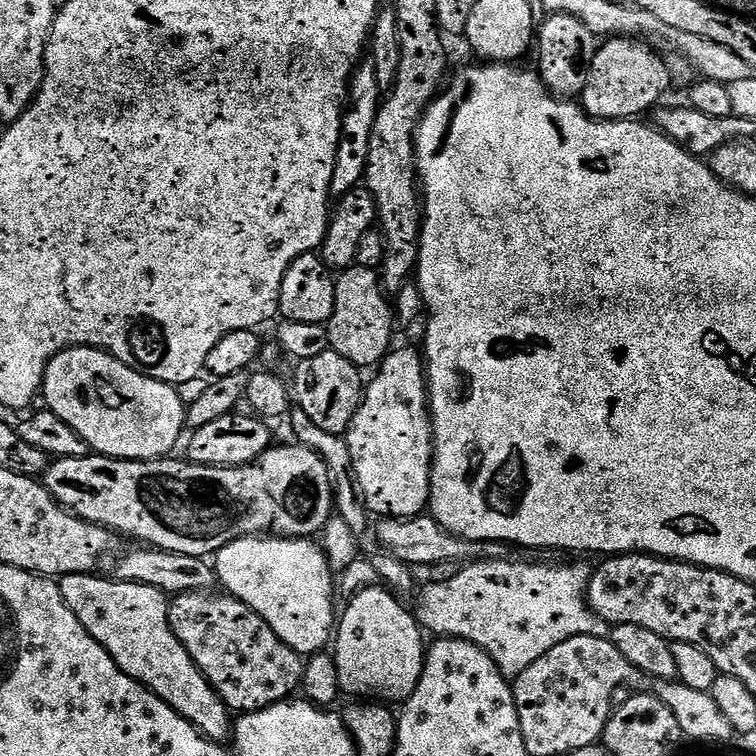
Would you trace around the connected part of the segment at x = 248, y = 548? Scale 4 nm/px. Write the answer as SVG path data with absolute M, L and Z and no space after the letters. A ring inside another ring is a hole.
M247 536L215 553L214 567L219 587L250 606L297 654L307 658L329 647L338 620L338 608L336 612L332 601L334 573L315 539Z

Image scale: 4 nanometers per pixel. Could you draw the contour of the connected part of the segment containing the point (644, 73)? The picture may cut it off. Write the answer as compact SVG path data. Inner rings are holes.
M616 34L592 52L586 86L578 97L589 116L596 120L634 120L643 117L643 112L651 113L663 101L660 99L672 84L672 72L667 62L640 40L632 34Z

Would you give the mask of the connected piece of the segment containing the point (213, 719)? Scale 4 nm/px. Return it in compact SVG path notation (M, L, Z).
M83 572L59 577L60 593L66 606L74 610L74 618L86 626L89 634L108 651L123 672L165 700L204 737L217 742L231 741L233 713L170 630L169 597L149 584L121 584L115 578L107 579L103 580L100 574Z

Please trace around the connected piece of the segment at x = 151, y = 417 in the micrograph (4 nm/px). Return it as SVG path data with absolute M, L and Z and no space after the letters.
M66 348L63 352L59 352L57 356L52 357L48 364L48 369L44 375L44 386L42 389L42 400L45 400L47 411L53 412L66 422L67 426L73 430L84 440L89 449L97 456L109 456L115 460L163 460L171 457L172 452L176 448L176 443L181 440L186 432L185 411L186 405L180 398L179 391L173 385L155 380L141 372L138 368L131 368L122 363L118 358L114 358L110 353L105 352L103 348Z

